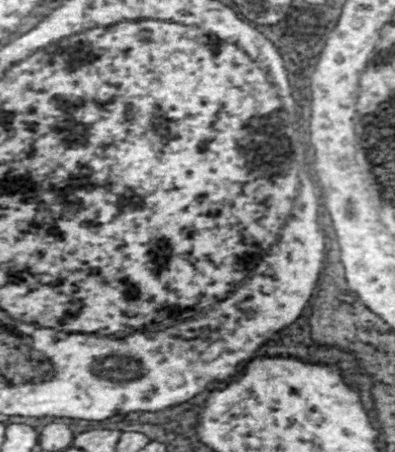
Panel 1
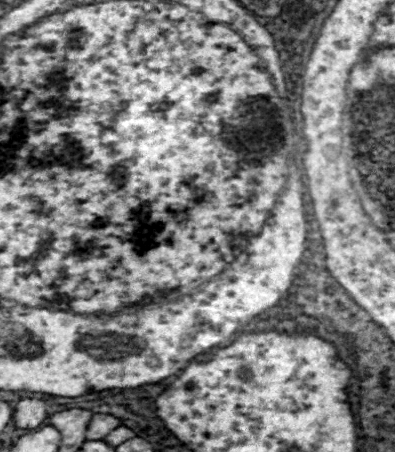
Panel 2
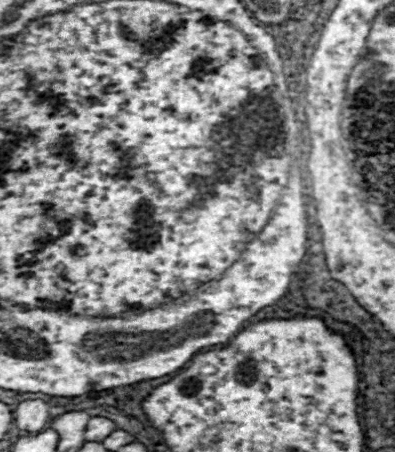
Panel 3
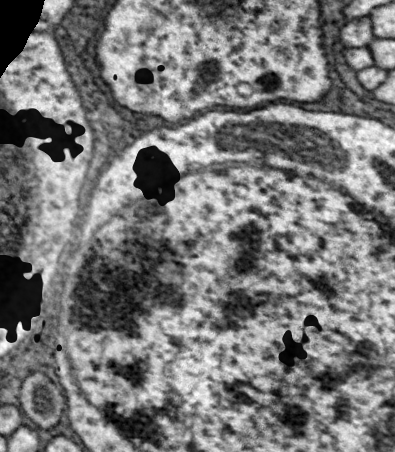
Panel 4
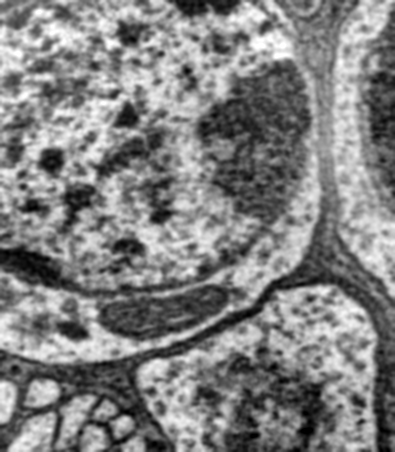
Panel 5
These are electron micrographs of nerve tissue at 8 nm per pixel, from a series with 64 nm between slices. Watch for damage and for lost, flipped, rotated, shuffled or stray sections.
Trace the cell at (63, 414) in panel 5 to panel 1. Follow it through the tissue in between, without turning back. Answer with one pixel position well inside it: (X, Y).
(100, 445)

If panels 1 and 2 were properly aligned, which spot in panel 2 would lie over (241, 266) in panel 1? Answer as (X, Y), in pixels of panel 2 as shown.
(223, 251)

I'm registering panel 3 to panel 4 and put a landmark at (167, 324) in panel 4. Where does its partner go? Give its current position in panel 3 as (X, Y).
(187, 124)

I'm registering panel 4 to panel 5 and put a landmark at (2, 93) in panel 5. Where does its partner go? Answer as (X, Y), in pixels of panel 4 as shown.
(353, 407)

